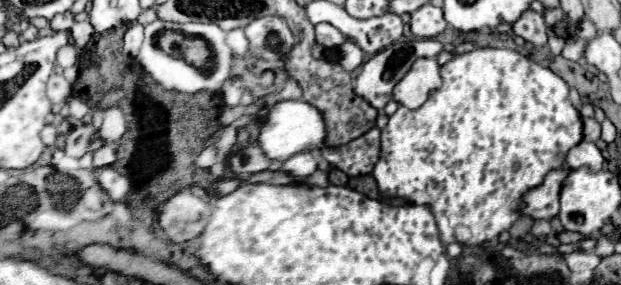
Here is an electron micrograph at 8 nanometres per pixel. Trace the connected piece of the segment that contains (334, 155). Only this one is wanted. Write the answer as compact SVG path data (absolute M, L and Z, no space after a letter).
M374 127L362 137L338 145L338 147L326 147L322 151L322 157L336 169L344 171L348 177L356 175L368 175L372 173L378 157L380 157L380 129Z

